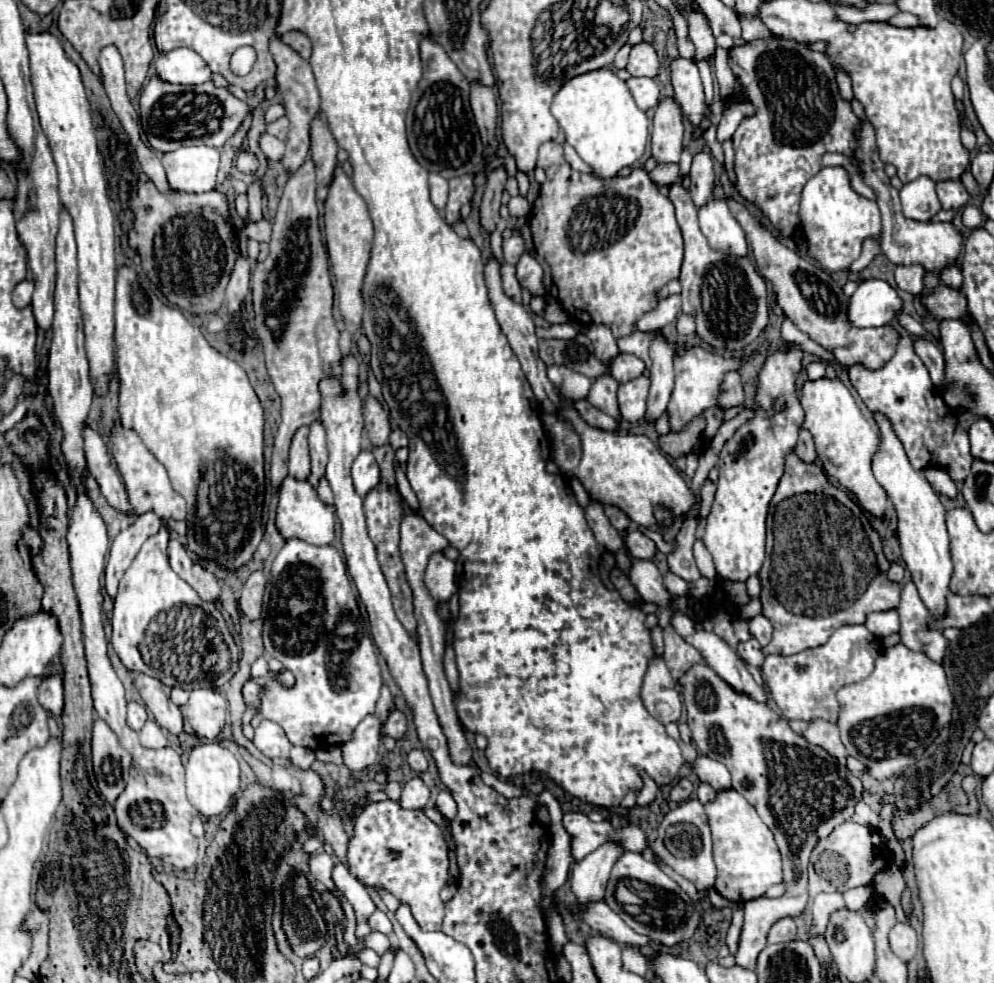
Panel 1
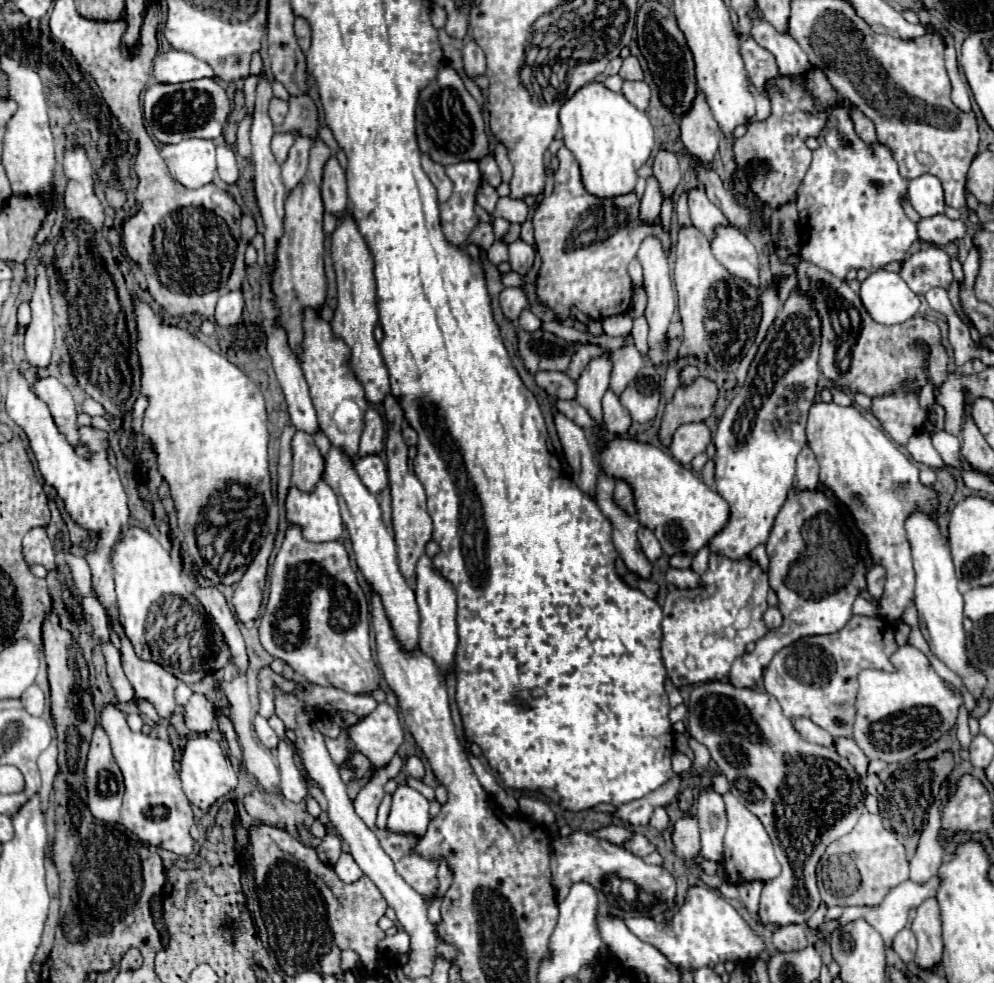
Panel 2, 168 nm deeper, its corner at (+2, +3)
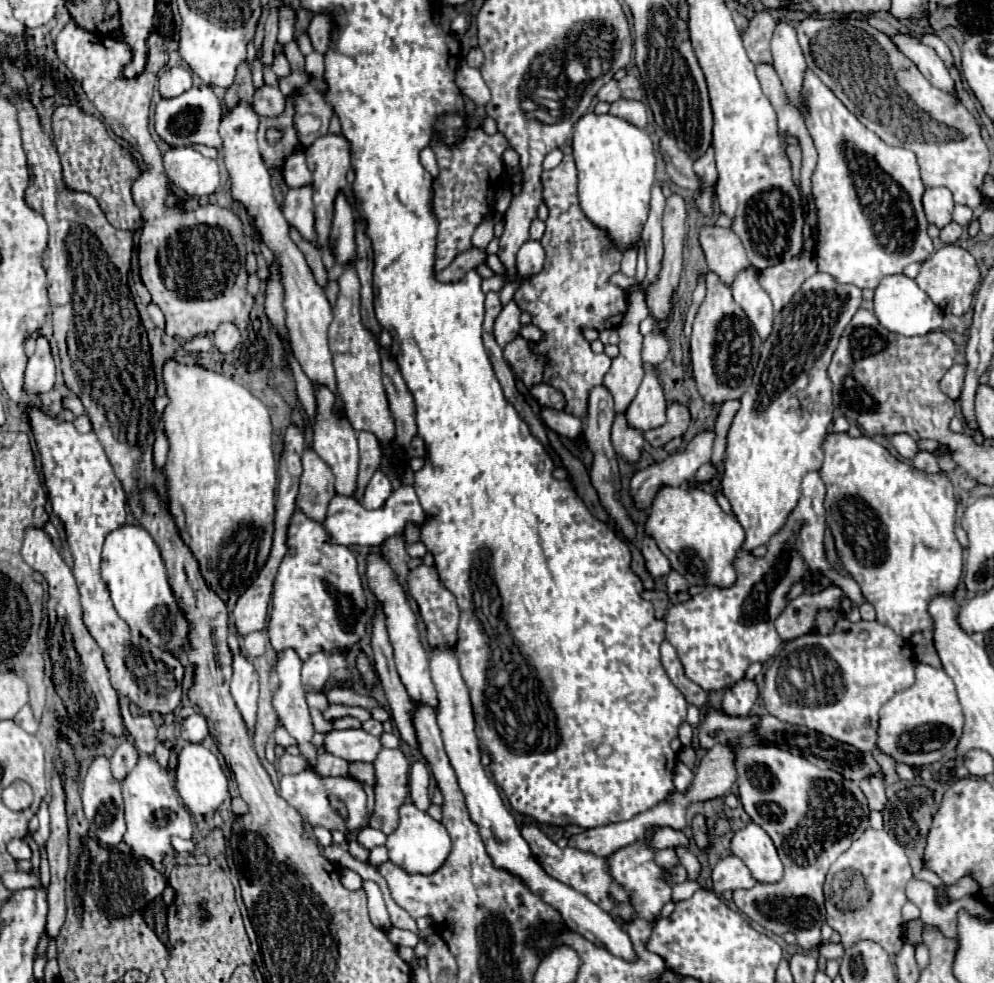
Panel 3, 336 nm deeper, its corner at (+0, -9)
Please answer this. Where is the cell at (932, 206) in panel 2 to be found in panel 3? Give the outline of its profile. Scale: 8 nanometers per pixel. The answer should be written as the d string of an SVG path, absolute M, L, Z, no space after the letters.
M928 188L924 196L924 210L930 224L944 228L952 222L952 192L948 188Z

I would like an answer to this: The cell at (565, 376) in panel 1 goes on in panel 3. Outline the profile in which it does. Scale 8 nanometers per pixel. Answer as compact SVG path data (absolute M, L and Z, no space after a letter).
M536 384L534 388L530 388L530 394L538 400L540 406L546 408L556 408L562 410L564 408L564 396L560 396L560 392L556 388L552 388L550 384Z

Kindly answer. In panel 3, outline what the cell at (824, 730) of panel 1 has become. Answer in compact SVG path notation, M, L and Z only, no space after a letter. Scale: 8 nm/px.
M874 776L874 780L862 780L860 788L868 798L870 810L880 810L882 812L884 806L886 806L886 792L884 792L882 780L878 780L876 776Z

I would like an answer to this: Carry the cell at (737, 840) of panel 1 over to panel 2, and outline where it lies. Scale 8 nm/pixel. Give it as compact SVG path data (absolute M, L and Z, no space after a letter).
M726 792L722 798L726 804L726 818L728 818L722 864L724 864L724 872L728 876L728 882L742 884L742 882L752 882L752 880L758 880L758 882L774 880L780 874L780 864L774 856L772 840L770 840L768 832L764 830L762 822L746 806L742 806L740 800L734 798L730 792Z

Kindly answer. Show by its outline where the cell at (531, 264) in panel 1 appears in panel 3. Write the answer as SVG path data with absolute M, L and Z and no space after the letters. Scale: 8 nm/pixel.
M528 240L522 244L522 248L518 250L518 274L522 278L526 276L534 276L542 270L544 266L544 248L540 244L540 240Z

